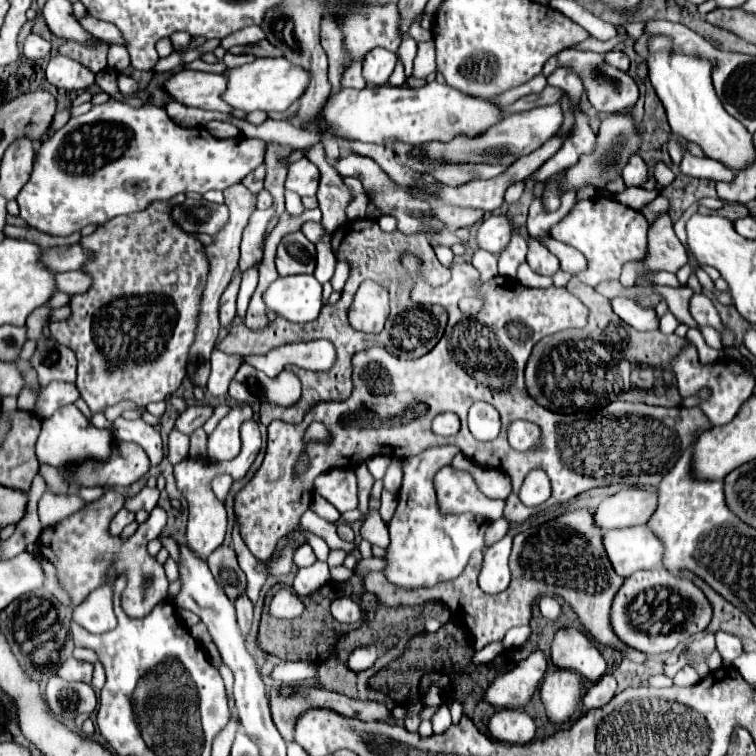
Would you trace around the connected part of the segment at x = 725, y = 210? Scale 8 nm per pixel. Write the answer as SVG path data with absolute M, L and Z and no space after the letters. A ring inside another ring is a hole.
M724 203L724 207L720 209L720 215L736 221L740 217L748 217L748 207L742 205L742 203Z

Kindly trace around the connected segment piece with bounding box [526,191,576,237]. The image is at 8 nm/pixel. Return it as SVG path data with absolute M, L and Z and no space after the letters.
M566 193L562 197L562 207L558 211L552 211L552 213L546 213L542 211L542 203L538 199L532 201L530 205L530 213L528 213L528 223L526 223L526 229L530 233L530 237L546 237L550 233L550 229L572 209L574 205L574 197L576 193Z

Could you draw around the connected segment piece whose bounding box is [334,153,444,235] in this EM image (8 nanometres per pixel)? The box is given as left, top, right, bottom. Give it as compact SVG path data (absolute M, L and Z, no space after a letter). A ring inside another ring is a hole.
M348 153L344 155L340 161L334 163L336 171L346 177L356 177L362 181L366 193L370 195L370 201L384 213L384 215L392 215L396 219L396 229L404 235L410 235L410 233L434 233L434 231L440 231L444 225L432 215L432 207L428 201L424 199L418 199L414 197L410 191L406 191L404 187L400 187L398 183L394 183L378 165L376 161L372 161L370 157L364 157L364 155L356 155L356 153ZM412 213L422 213L422 217L414 217Z

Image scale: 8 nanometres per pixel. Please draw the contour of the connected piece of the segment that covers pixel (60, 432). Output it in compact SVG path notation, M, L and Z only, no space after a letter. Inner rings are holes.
M66 405L58 409L50 419L42 421L42 433L36 443L36 457L40 465L52 465L64 473L70 465L78 465L88 459L108 461L112 449L114 449L112 431L96 429L76 405Z

